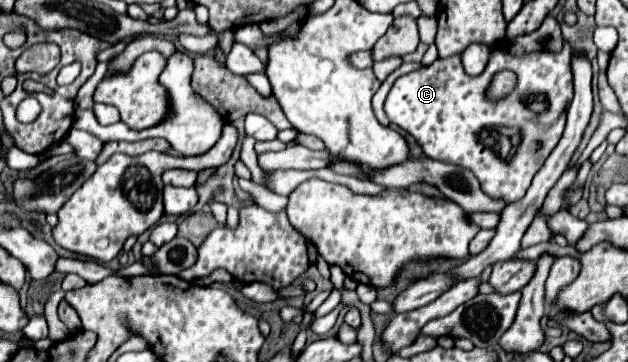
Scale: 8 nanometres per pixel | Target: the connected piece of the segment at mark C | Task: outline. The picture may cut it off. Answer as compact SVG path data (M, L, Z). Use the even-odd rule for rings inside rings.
M566 44L558 54L536 52L526 58L512 56L502 46L494 46L488 66L480 76L464 74L460 56L450 56L444 60L438 58L434 64L422 70L400 76L386 98L384 110L390 122L410 132L432 160L470 170L478 178L486 196L510 204L524 198L534 174L558 144L564 132L564 112L570 100L572 68L570 48ZM504 68L518 74L518 86L508 98L490 102L484 94L488 82L498 70ZM494 128L518 128L522 132L522 142L514 154L502 156L500 152L494 152L496 148L484 144L482 134Z

